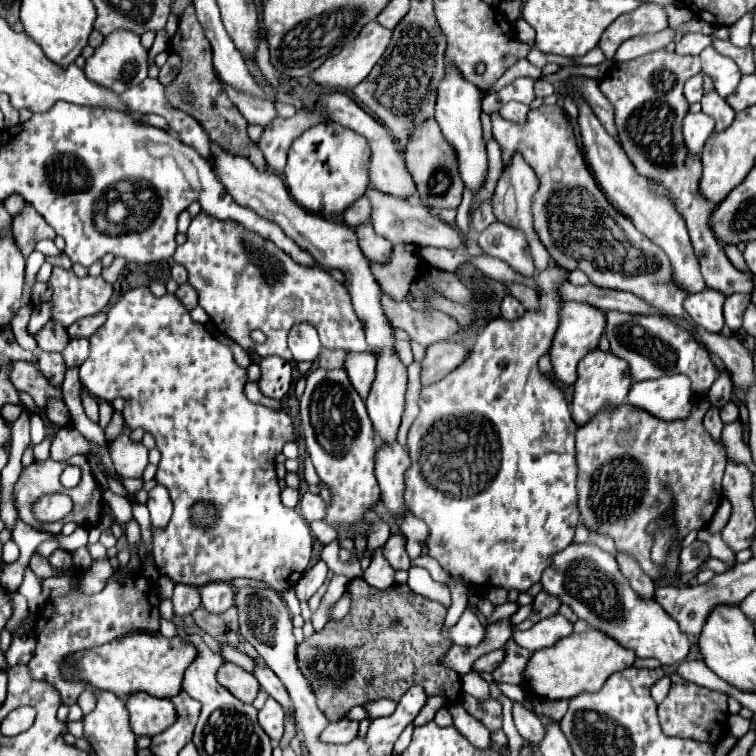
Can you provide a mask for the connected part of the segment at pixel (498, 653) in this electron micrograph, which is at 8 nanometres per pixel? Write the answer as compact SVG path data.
M496 649L496 651L490 651L486 655L482 655L476 663L474 663L474 669L476 671L486 671L486 673L492 673L502 661L504 661L504 649Z

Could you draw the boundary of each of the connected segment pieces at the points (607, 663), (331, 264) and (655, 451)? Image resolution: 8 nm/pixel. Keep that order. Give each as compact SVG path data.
M584 631L584 633L572 633L552 647L534 651L528 667L524 669L524 687L532 697L546 699L546 701L558 701L558 699L572 699L582 693L594 693L600 691L608 675L626 669L634 663L636 655L632 655L628 649L614 643L614 639L608 639L606 635L600 635L598 631Z
M216 149L214 173L220 177L226 191L234 197L234 201L238 205L248 207L254 213L258 213L262 219L276 223L286 233L286 237L290 237L300 249L308 251L312 255L312 259L316 261L316 265L322 267L324 271L338 269L344 275L344 287L350 293L354 313L360 319L360 323L364 325L368 345L376 353L376 379L366 397L368 415L370 415L374 429L382 443L396 441L396 433L398 433L400 419L404 413L404 393L406 393L406 383L408 383L406 367L402 365L402 361L396 355L394 329L382 309L380 287L370 271L368 261L364 261L364 257L362 257L356 231L348 225L328 221L320 215L314 215L314 213L302 209L292 199L292 195L288 195L288 189L284 187L284 181L280 179L280 175L276 175L272 171L258 171L256 167L252 167L252 163L248 163L248 159L240 159L236 155L228 155L226 151Z
M700 399L686 419L662 421L650 415L644 409L624 405L608 405L586 425L576 431L576 459L578 459L578 491L580 491L580 517L588 525L588 529L610 535L616 543L616 549L628 551L634 559L640 559L640 567L652 575L652 579L660 579L662 571L650 559L652 537L646 533L648 523L656 517L664 515L668 509L668 491L664 487L672 487L672 499L676 499L676 527L678 539L684 539L692 529L704 529L710 525L720 499L722 499L722 475L726 467L726 451L718 445L710 433L702 425L702 417L710 409L708 399Z

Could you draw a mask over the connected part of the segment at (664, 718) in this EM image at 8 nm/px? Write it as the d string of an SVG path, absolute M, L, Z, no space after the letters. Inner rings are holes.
M672 675L672 687L668 697L658 705L658 717L662 731L670 737L682 737L682 739L694 739L704 741L712 747L718 745L718 741L724 737L722 733L728 729L728 695L722 691L712 691L706 687L700 687L696 683L690 683L682 679L680 675Z

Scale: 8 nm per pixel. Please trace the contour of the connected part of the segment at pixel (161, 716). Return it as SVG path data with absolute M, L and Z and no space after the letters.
M132 693L126 697L130 711L130 727L136 737L154 737L176 723L178 713L170 699L158 699L144 693Z

